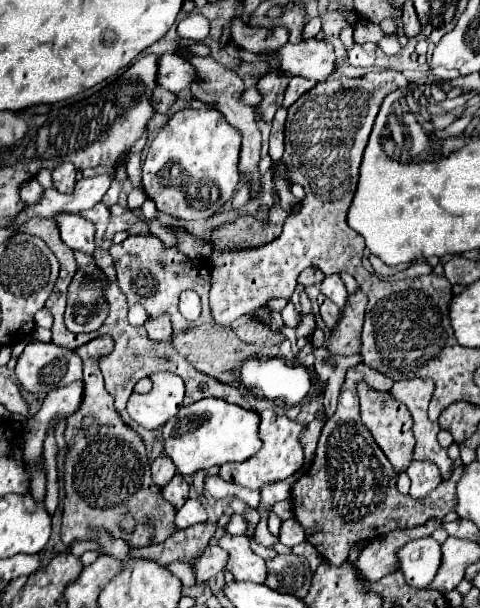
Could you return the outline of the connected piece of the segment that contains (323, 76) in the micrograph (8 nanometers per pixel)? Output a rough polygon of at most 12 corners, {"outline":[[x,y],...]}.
{"outline":[[329,40],[285,44],[277,52],[279,70],[327,80],[335,70]]}

